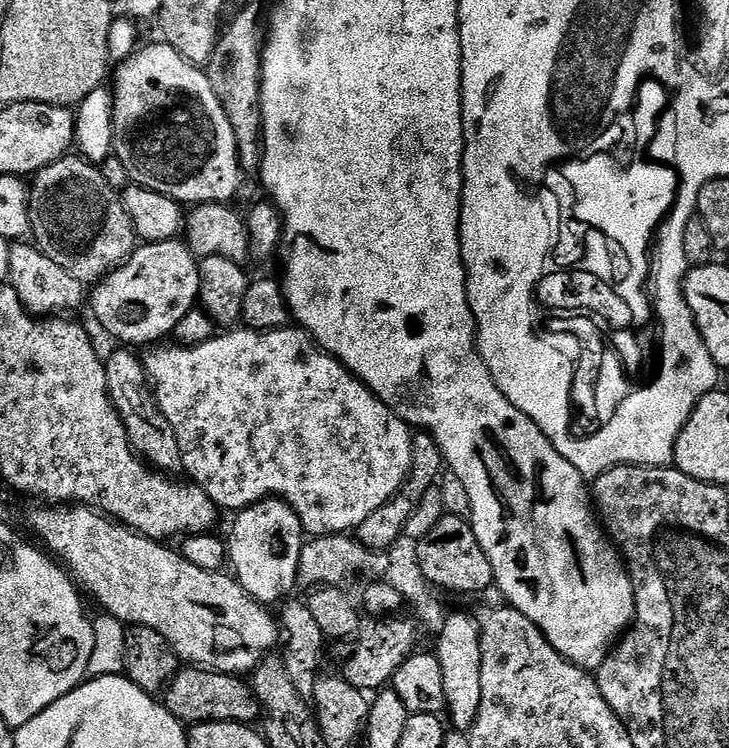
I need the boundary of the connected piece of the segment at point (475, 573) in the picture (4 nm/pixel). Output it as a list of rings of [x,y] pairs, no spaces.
[[[445,514],[438,526],[419,540],[417,546],[418,561],[422,574],[437,590],[445,588],[448,592],[484,592],[494,584],[490,558],[482,550],[478,538],[474,534],[471,523],[460,516]]]

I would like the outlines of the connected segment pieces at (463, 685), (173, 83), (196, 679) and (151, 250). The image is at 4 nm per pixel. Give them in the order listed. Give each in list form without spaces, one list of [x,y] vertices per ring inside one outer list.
[[[454,611],[447,615],[444,630],[437,635],[436,657],[441,664],[444,680],[446,714],[457,732],[468,732],[474,726],[482,698],[481,638],[477,619],[471,614]]]
[[[165,42],[143,48],[135,51],[128,60],[120,62],[114,72],[116,90],[111,96],[115,159],[120,159],[133,185],[168,196],[181,206],[232,202],[240,192],[242,179],[239,154],[234,130],[218,95],[214,94],[207,71],[190,63]]]
[[[184,666],[177,671],[171,684],[162,693],[162,703],[185,726],[205,722],[230,722],[252,726],[262,716],[260,701],[256,699],[247,679],[236,674],[210,672],[195,666]]]
[[[177,239],[166,240],[162,243],[143,243],[139,245],[133,252],[132,256],[125,262],[115,269],[113,272],[109,272],[99,284],[93,287],[90,294],[90,308],[92,304],[92,310],[100,322],[101,326],[116,340],[124,343],[121,345],[130,346],[126,344],[148,344],[147,346],[159,343],[164,336],[170,336],[177,328],[178,323],[181,322],[182,318],[186,316],[190,311],[195,309],[197,302],[199,301],[200,294],[200,269],[197,259],[189,251],[186,244],[183,241]]]

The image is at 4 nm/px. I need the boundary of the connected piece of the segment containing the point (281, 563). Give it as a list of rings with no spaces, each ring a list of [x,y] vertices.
[[[275,498],[259,500],[249,508],[241,508],[235,516],[232,533],[227,533],[226,536],[234,579],[244,587],[248,596],[252,596],[260,604],[279,605],[288,596],[287,592],[297,587],[300,555],[306,543],[302,522],[286,501]]]

